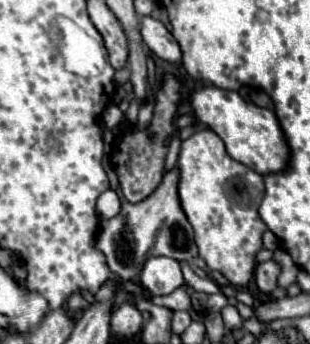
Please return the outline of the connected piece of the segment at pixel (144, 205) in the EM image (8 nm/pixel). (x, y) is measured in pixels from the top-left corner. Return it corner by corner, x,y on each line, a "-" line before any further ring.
173,168
163,174
161,184
151,196
147,196
137,204
131,204
121,196
121,212
101,222
97,246
101,248
101,252
105,252
111,272
115,272
121,280
137,278
143,270
145,260
153,256
167,256
177,262
191,262
193,258
197,258
193,228
181,208
177,184
179,184
179,170

